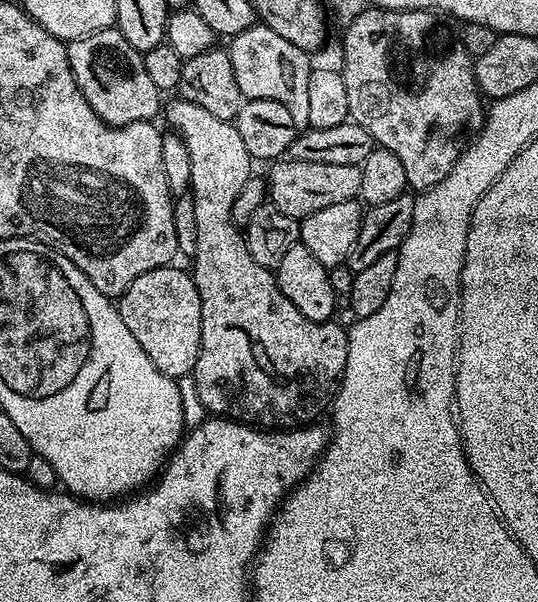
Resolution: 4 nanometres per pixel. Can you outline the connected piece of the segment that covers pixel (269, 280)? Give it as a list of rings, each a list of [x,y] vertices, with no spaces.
[[[173,99],[172,105],[167,105],[166,116],[168,112],[168,120],[171,129],[177,135],[183,137],[190,150],[190,174],[192,175],[192,186],[190,195],[194,203],[194,214],[196,215],[196,229],[198,230],[198,250],[194,259],[191,261],[190,271],[193,282],[198,286],[198,294],[202,302],[202,338],[200,339],[200,353],[198,354],[198,362],[196,369],[190,375],[194,378],[194,382],[198,386],[198,398],[200,405],[204,407],[205,413],[211,414],[216,418],[227,418],[229,420],[238,420],[242,424],[251,424],[261,430],[299,430],[313,422],[321,419],[320,415],[325,415],[326,409],[331,405],[336,389],[340,383],[340,379],[344,376],[346,370],[346,350],[348,349],[348,333],[345,325],[336,324],[332,320],[323,320],[322,322],[314,322],[310,318],[306,318],[306,314],[298,311],[298,306],[294,306],[294,302],[290,302],[290,298],[286,298],[286,294],[282,294],[282,290],[276,284],[276,277],[273,269],[258,266],[258,262],[254,262],[254,258],[250,256],[248,249],[248,241],[245,233],[238,227],[234,213],[236,211],[236,201],[244,192],[246,182],[254,174],[254,161],[251,154],[246,150],[245,144],[242,142],[242,134],[238,134],[235,123],[231,120],[223,120],[217,118],[215,114],[209,114],[203,106],[194,106],[194,102],[189,100]]]

